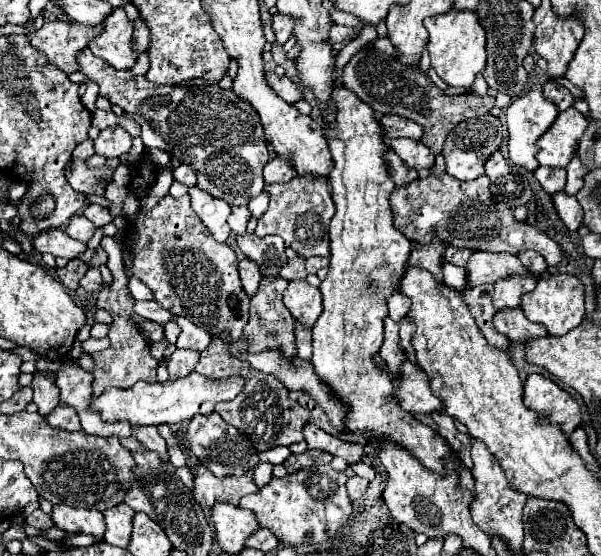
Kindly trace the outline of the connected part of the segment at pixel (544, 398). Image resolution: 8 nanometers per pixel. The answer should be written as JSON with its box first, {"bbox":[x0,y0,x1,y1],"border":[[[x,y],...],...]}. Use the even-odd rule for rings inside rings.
{"bbox":[524,375,580,435],"border":[[[530,375],[524,383],[524,403],[540,413],[548,415],[554,423],[570,435],[580,425],[580,405],[554,381],[544,375]]]}

